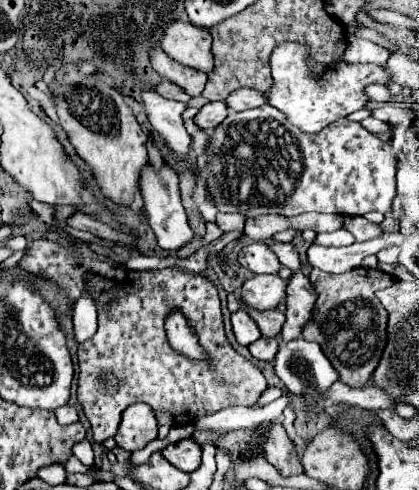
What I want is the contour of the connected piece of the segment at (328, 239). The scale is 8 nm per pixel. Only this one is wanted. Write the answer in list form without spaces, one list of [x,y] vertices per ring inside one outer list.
[[[345,228],[329,234],[317,234],[317,240],[315,240],[315,244],[321,244],[321,246],[349,246],[353,242],[355,242],[353,234],[347,232]]]

